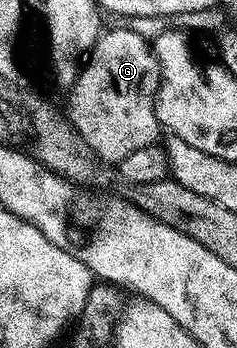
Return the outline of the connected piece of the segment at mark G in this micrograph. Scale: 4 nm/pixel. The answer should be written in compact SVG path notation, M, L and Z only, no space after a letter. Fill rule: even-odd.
M110 29L99 33L98 41L88 54L86 66L81 66L69 86L70 98L66 101L64 116L71 127L82 136L84 143L92 147L92 151L103 163L117 163L128 159L132 151L140 151L140 147L148 147L159 140L160 126L154 110L154 98L158 96L158 83L162 80L158 60L151 42L145 41L134 29Z

